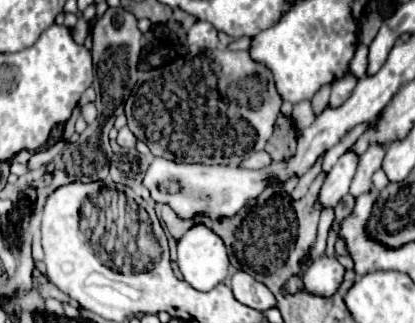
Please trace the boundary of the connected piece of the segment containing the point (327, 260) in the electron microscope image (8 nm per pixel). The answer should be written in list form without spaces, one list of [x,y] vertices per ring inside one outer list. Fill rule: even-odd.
[[[323,254],[321,258],[313,260],[309,268],[305,268],[305,272],[301,274],[301,290],[321,298],[331,298],[339,290],[343,274],[345,268],[337,260],[337,256]]]

